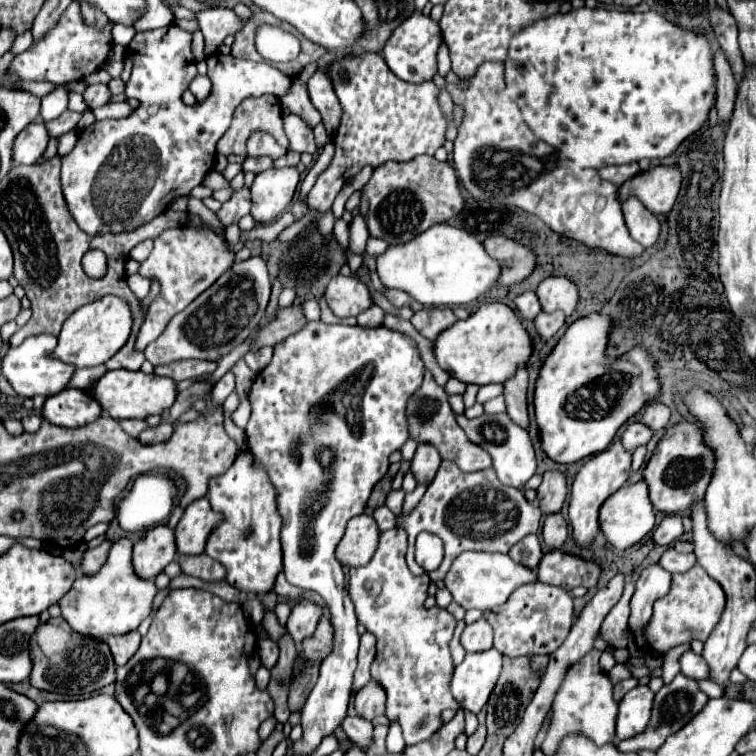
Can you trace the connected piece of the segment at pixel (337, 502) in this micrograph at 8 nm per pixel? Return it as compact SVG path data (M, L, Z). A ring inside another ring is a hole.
M309 321L303 331L297 331L283 343L275 345L269 367L257 375L251 387L251 419L245 429L247 447L253 453L255 465L263 467L271 477L277 493L277 511L283 519L283 572L289 583L321 595L329 607L329 621L333 627L333 649L321 663L319 679L303 707L303 737L287 751L287 755L311 753L321 743L321 739L331 735L347 715L353 671L357 667L359 633L353 603L345 589L345 573L341 563L335 559L335 549L345 533L347 521L365 511L365 503L373 485L387 473L389 455L395 449L401 449L407 441L407 399L411 399L417 387L421 387L423 375L425 365L421 361L419 349L405 333L387 327L369 329L359 325L347 327ZM335 391L341 391L341 395L333 401L329 395Z

